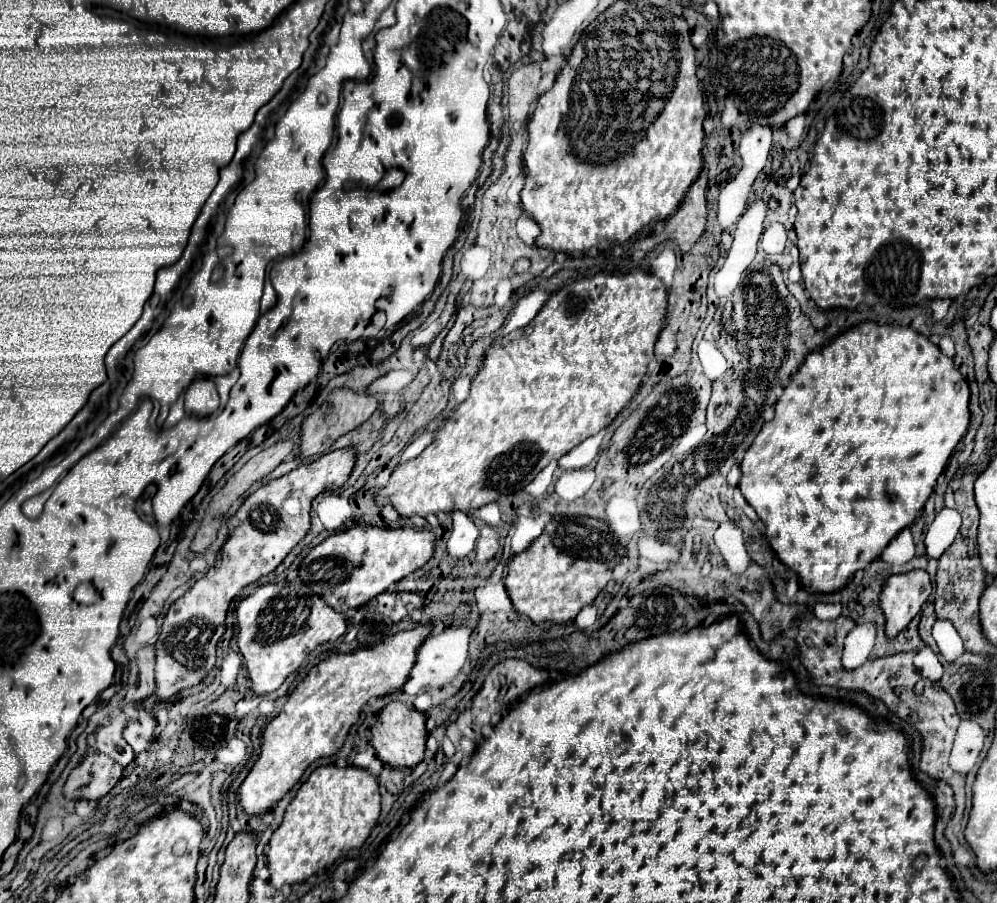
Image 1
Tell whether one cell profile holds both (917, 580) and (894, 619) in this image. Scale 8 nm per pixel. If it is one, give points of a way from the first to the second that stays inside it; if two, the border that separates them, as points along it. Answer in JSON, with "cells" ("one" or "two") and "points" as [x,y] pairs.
{"cells":"one","points":[[903,599]]}

